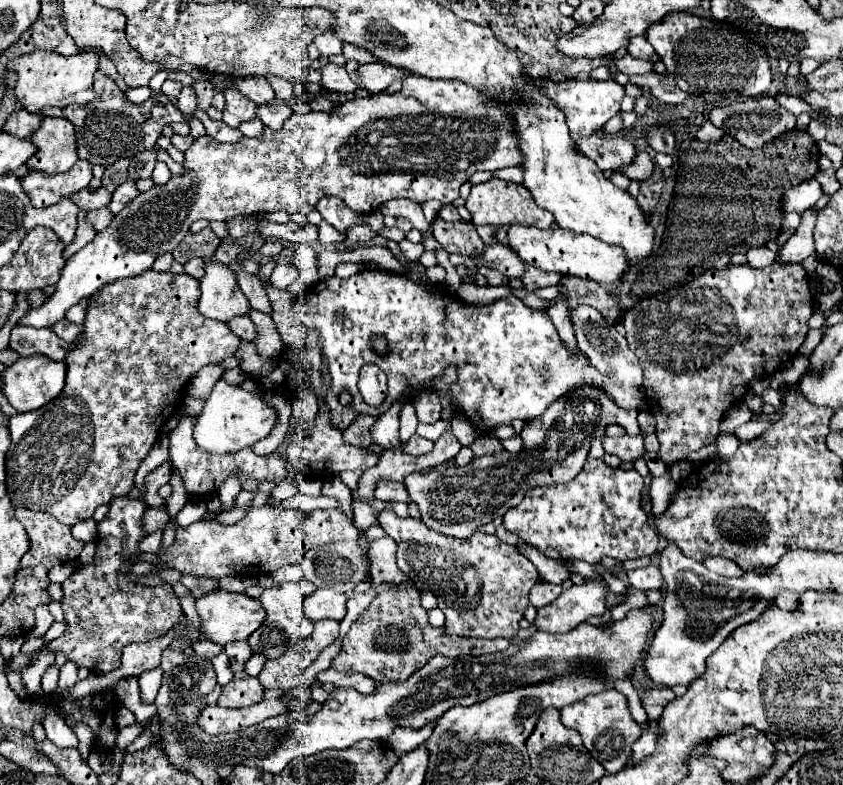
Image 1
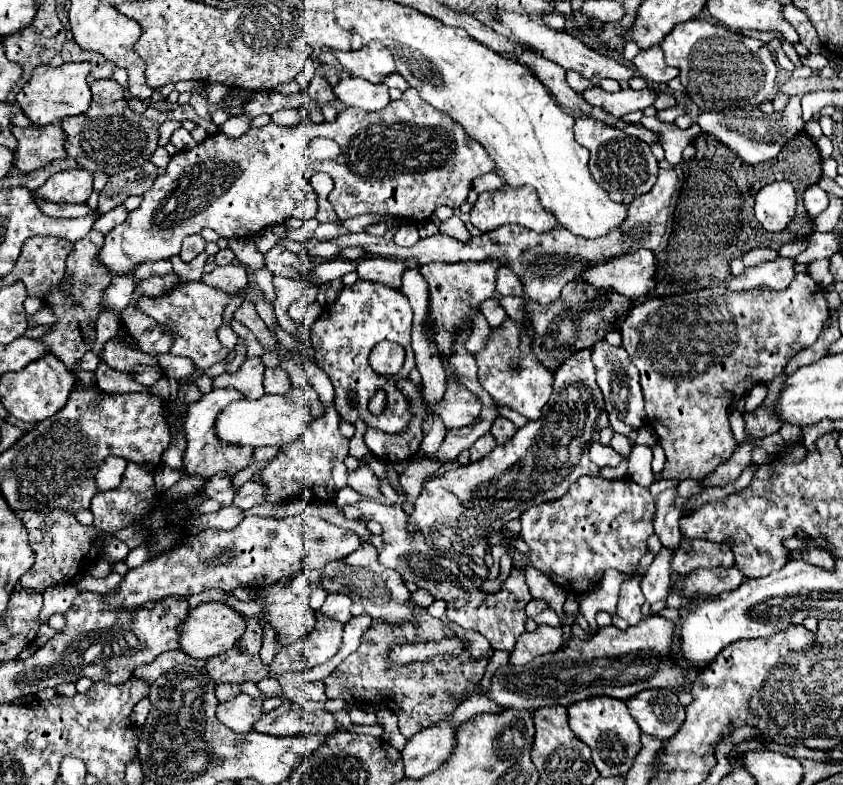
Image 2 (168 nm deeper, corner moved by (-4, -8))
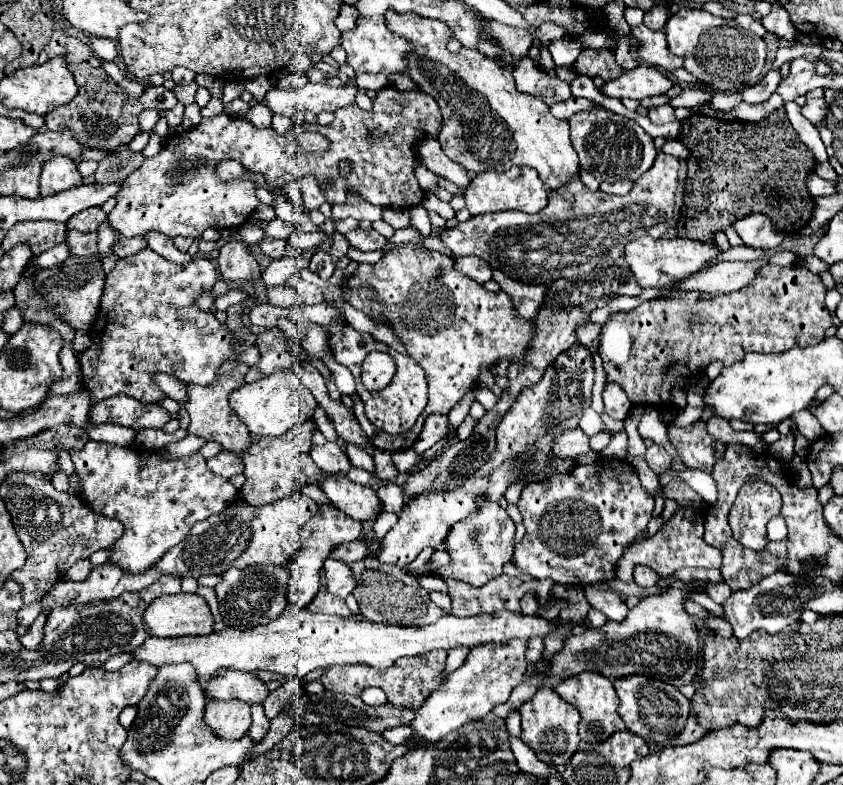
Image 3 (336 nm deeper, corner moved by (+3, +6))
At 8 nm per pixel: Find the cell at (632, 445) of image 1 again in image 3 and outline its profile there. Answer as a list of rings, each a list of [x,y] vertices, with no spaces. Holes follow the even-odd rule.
[[[581,428],[567,430],[555,438],[555,444],[553,444],[553,456],[555,458],[567,458],[567,456],[577,458],[577,456],[587,454],[587,452],[591,452],[589,436]]]

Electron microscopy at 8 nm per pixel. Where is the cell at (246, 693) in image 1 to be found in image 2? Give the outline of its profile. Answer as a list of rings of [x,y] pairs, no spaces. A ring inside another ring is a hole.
[[[240,694],[228,702],[222,702],[218,704],[216,710],[216,718],[236,734],[252,732],[252,726],[260,718],[260,714],[262,714],[262,700],[252,698],[248,694]]]

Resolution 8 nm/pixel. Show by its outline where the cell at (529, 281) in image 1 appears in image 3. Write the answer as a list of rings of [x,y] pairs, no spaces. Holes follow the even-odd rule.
[[[457,256],[455,264],[459,272],[477,280],[479,284],[485,284],[487,280],[493,278],[493,268],[485,260],[479,260],[477,256]]]

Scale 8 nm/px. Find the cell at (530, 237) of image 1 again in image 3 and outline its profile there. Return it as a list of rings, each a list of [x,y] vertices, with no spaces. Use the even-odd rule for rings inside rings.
[[[643,236],[643,238],[631,240],[625,246],[623,258],[629,264],[629,270],[641,288],[655,288],[655,286],[665,286],[669,282],[681,280],[689,274],[703,270],[705,264],[717,256],[717,252],[719,252],[717,246],[709,244],[709,242],[705,244],[705,242],[697,242],[697,240],[685,240],[685,238]]]

